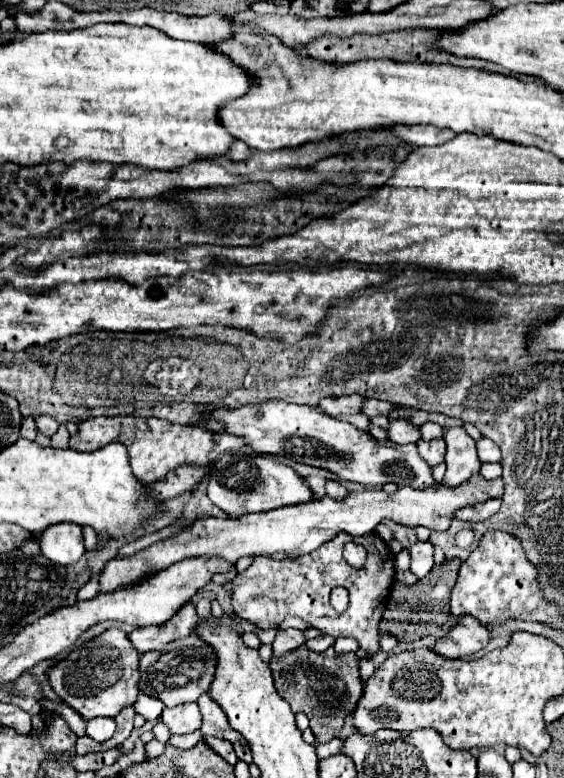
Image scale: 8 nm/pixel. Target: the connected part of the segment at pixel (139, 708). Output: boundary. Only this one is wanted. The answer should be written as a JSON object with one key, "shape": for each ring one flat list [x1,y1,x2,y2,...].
{"shape":[[139,695,137,697,137,703,133,705,135,707,135,713,143,715,147,721,155,721,159,719,161,711,163,711,163,703,159,699,153,699,153,697,147,697,147,695]]}

